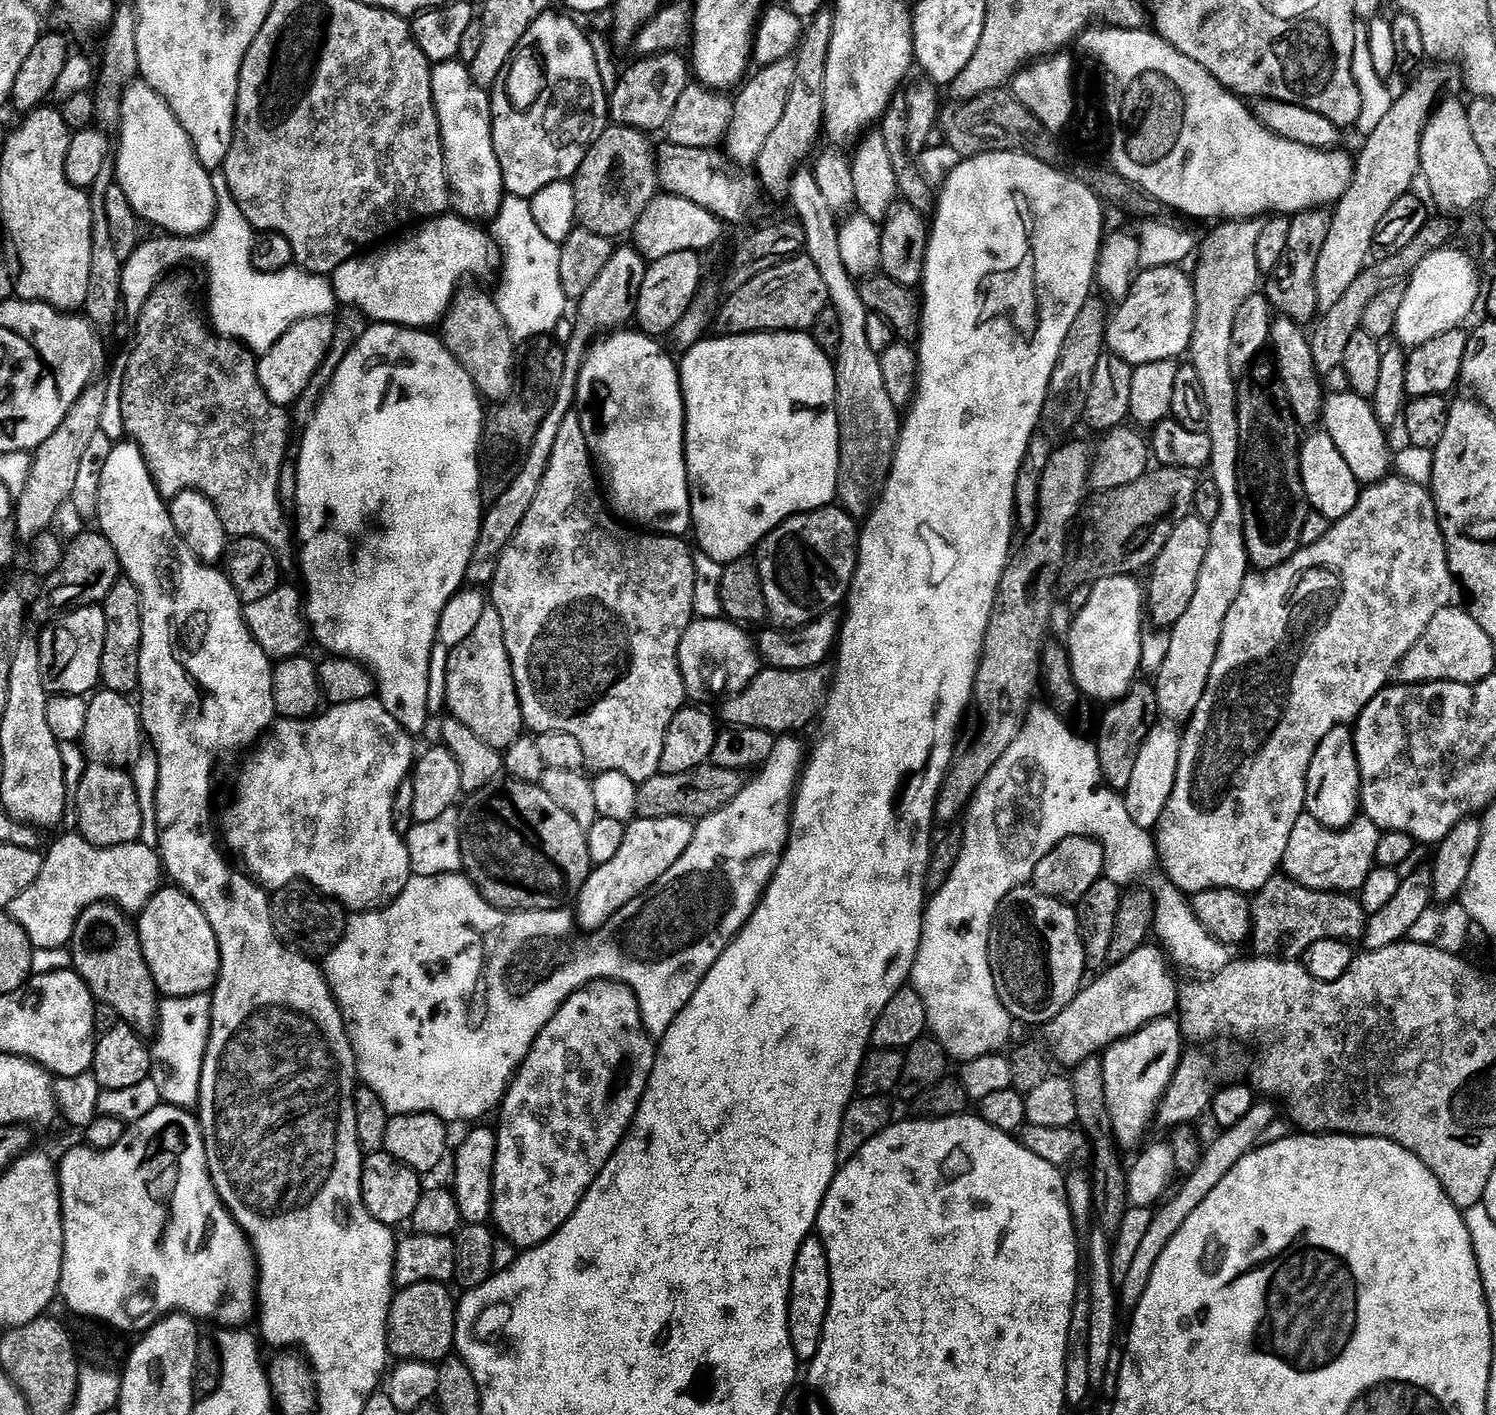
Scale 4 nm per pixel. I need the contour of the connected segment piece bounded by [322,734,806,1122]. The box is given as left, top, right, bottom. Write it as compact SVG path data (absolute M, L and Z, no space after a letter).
M784 734L777 739L770 758L759 765L756 777L749 779L744 788L724 808L716 812L709 812L696 824L696 833L690 842L690 846L658 878L658 882L647 888L641 896L631 900L618 914L619 919L624 919L624 949L615 948L608 944L605 948L596 948L589 956L576 956L569 964L561 966L557 972L556 968L556 943L564 940L574 929L574 916L571 911L563 912L556 908L551 912L544 908L541 912L503 912L491 904L489 897L467 875L459 871L441 872L439 876L413 875L402 894L391 901L387 906L379 910L364 910L347 921L344 929L344 937L337 942L336 947L327 953L322 967L324 975L327 976L332 986L332 994L340 1006L340 1012L344 1016L344 1022L348 1026L348 1036L352 1040L352 1048L356 1052L356 1071L359 1079L367 1087L379 1096L380 1101L389 1113L399 1114L402 1112L434 1112L441 1120L453 1122L452 1120L476 1120L487 1112L495 1113L500 1105L504 1103L504 1096L508 1093L508 1085L512 1083L512 1077L520 1071L520 1065L528 1057L528 1051L543 1030L546 1022L550 1020L564 1005L572 993L582 987L582 982L595 982L597 980L615 980L623 982L632 989L636 995L636 1001L640 1003L641 1009L649 1017L656 1016L661 1012L665 1018L671 1018L679 1014L690 1002L690 998L696 993L704 975L714 966L716 958L724 952L724 946L729 944L741 932L744 923L752 916L752 911L759 904L761 896L767 890L784 856L784 848L788 844L788 829L792 819L792 801L796 794L796 785L800 779L800 773L806 763L806 752L800 749L797 737L792 734Z

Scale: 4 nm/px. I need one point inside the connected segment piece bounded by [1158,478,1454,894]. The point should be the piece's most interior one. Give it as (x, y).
(1306, 646)

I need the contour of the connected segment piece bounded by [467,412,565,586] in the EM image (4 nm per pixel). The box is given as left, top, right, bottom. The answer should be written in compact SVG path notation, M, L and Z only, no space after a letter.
M550 412L542 422L540 431L535 436L534 445L531 446L530 454L516 475L509 481L510 486L501 494L494 507L492 505L485 513L485 518L480 528L479 542L475 546L475 554L472 556L472 564L467 568L467 577L473 585L486 586L492 581L495 572L495 562L504 551L512 536L515 534L527 510L537 497L538 487L541 486L542 478L549 466L549 460L553 456L554 442L557 441L558 429L562 426L565 415Z

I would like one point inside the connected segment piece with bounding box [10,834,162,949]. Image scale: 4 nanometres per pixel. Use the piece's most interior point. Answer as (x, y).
(131, 886)

